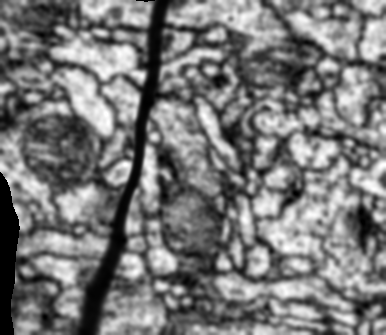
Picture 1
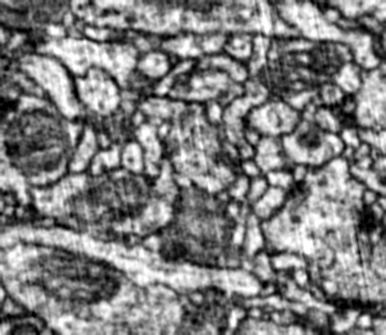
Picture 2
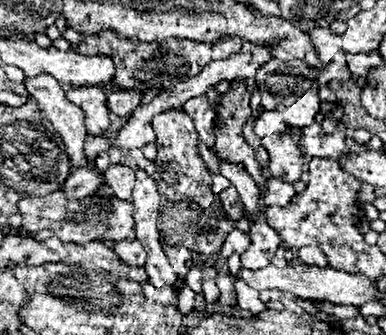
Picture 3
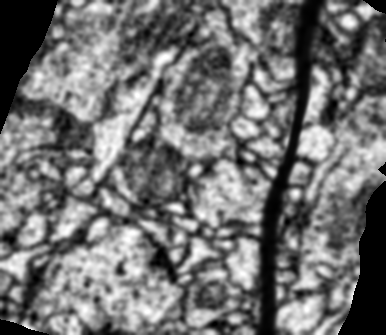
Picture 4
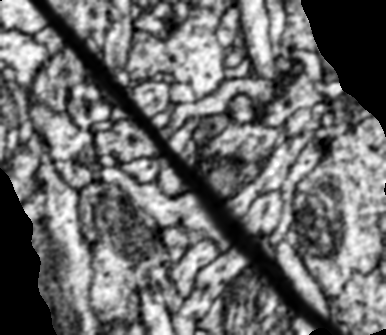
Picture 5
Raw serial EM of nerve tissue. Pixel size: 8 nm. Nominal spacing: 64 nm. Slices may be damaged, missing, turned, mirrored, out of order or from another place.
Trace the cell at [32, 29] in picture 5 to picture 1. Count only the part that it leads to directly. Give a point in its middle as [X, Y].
[381, 35]

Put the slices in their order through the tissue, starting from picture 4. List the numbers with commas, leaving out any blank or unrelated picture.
4, 2, 1, 3, 5

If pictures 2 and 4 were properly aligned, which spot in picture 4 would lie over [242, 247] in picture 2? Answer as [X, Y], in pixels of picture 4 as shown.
[123, 197]

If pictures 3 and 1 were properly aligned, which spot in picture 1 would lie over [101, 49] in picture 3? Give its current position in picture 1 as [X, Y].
[118, 39]

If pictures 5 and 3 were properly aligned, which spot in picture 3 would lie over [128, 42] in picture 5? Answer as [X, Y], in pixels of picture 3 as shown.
[349, 172]

